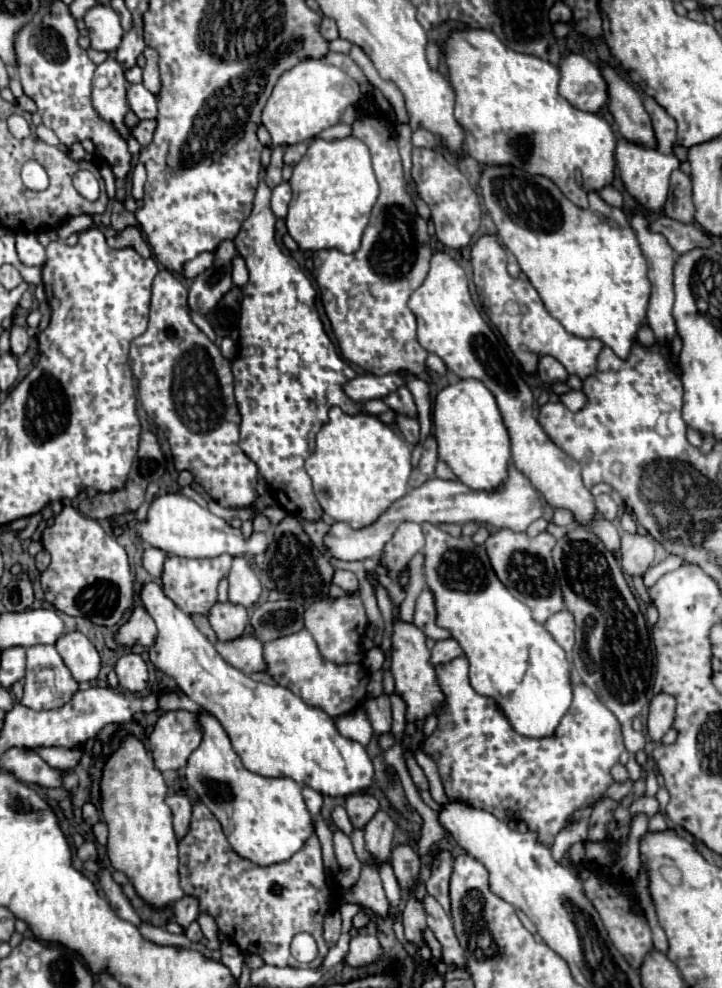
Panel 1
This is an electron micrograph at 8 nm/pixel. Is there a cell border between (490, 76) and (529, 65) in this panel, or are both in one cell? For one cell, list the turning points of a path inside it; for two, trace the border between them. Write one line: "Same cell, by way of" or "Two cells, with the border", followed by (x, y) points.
Same cell, by way of (506, 56), (528, 62)

